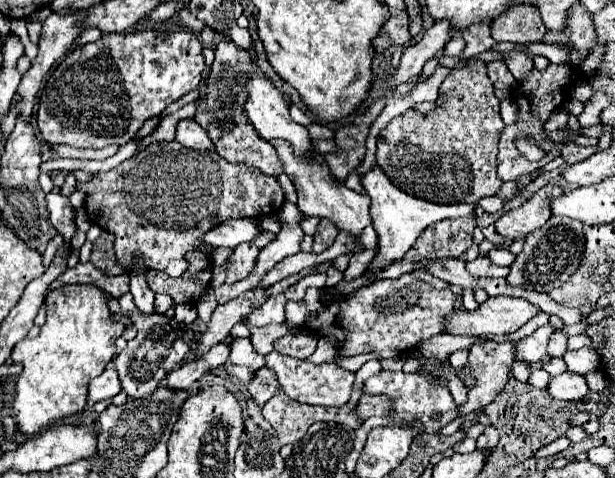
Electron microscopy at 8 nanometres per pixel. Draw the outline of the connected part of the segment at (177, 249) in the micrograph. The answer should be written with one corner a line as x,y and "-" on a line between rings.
161,141
123,161
117,169
95,173
93,179
85,183
85,211
89,215
89,221
115,235
115,257
127,273
135,269
135,257
139,253
147,269
159,269
171,277
177,277
187,269
185,255
189,251
201,251
207,257
215,253
215,247
203,241
205,231
233,217
255,219
271,215
273,211
279,213
285,203
285,193
277,177
265,177
253,169
245,169
245,165
229,165
223,159
217,159
217,163
219,173
215,173
217,179
215,185
211,185
211,151
195,151
185,149
177,141

